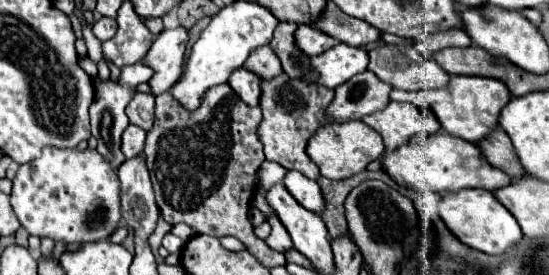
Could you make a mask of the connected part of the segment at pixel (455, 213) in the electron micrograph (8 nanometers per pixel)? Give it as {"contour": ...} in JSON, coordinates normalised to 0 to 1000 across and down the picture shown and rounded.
{"contour":[[[843,684],[807,713],[800,727],[800,785],[836,880],[883,924],[916,924],[931,887],[949,880],[953,865],[953,844],[927,764],[894,698],[876,684]]]}

